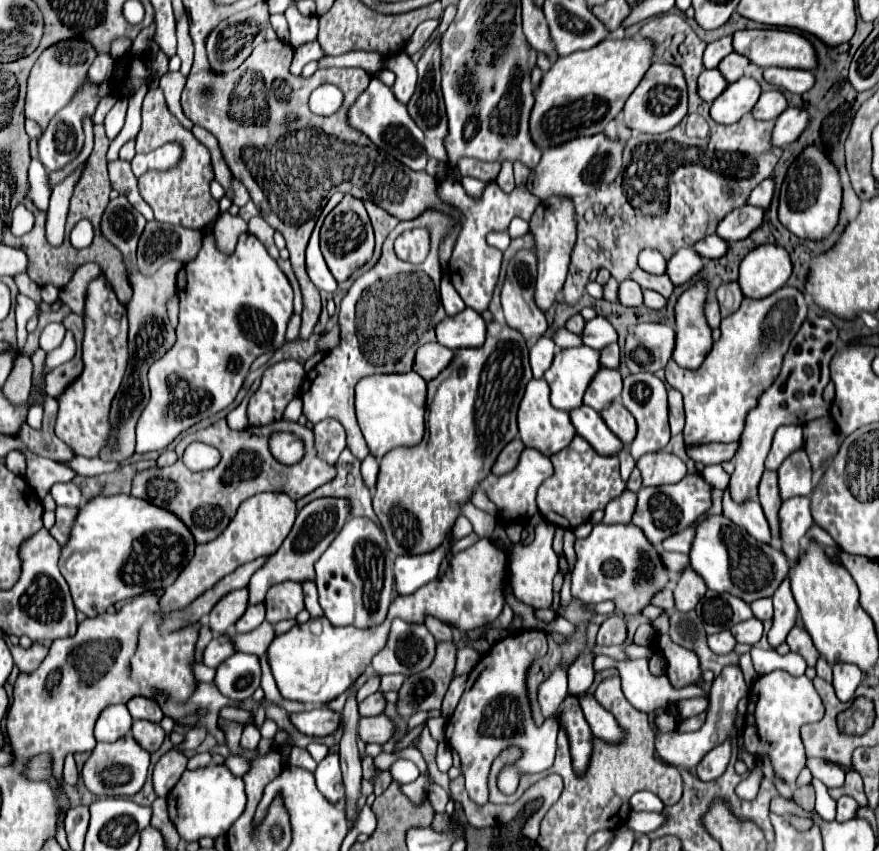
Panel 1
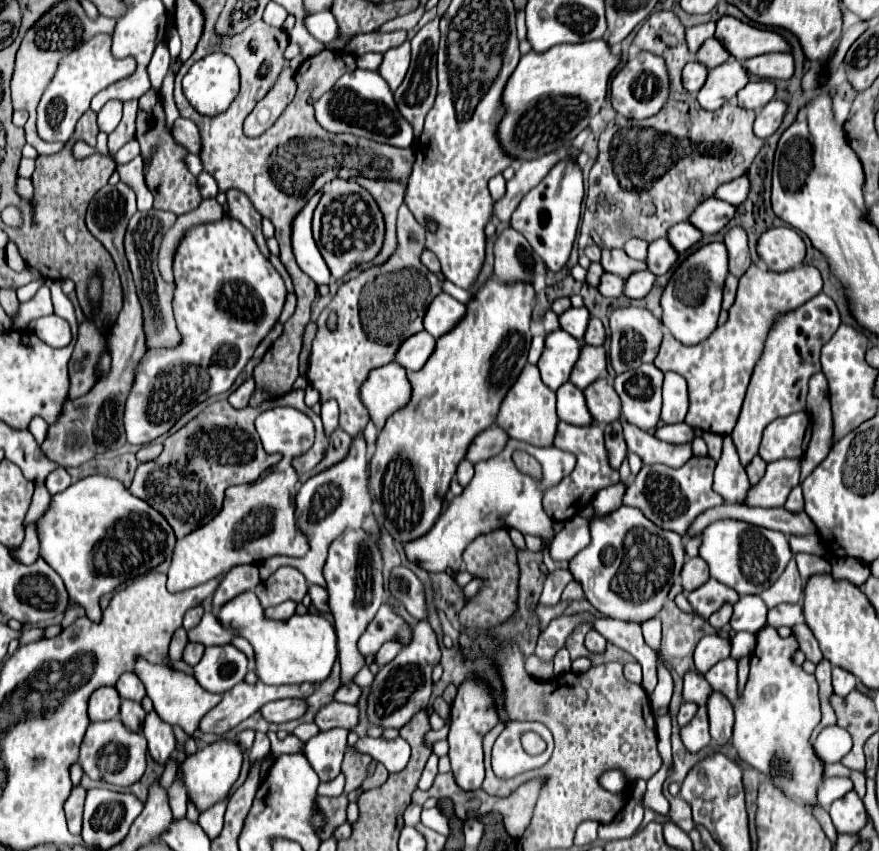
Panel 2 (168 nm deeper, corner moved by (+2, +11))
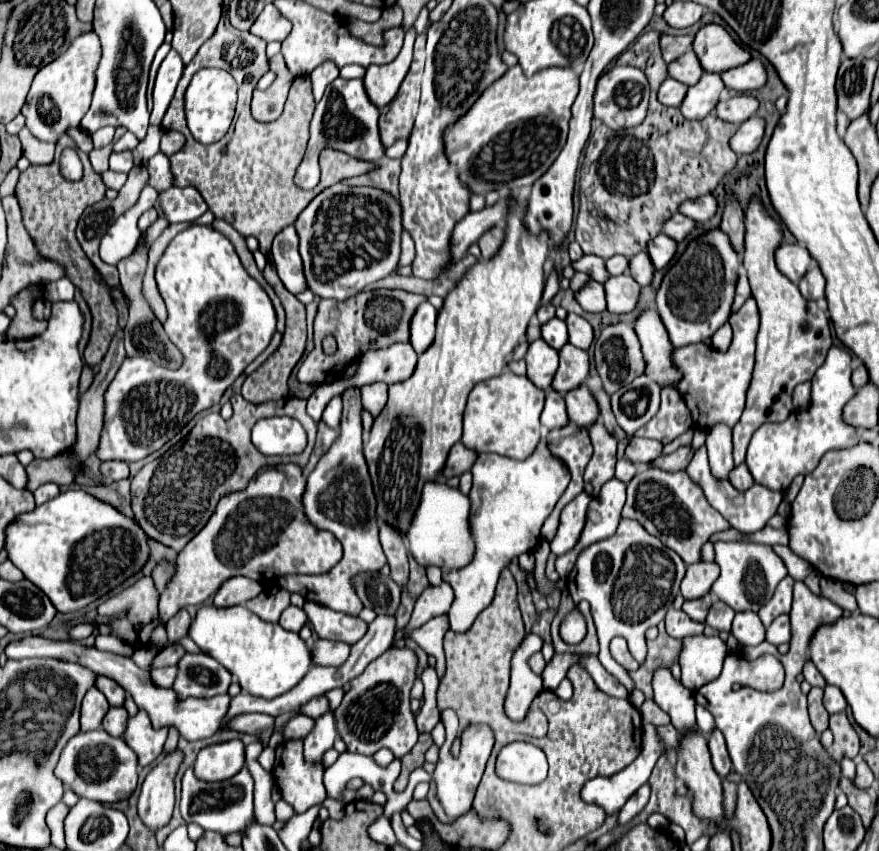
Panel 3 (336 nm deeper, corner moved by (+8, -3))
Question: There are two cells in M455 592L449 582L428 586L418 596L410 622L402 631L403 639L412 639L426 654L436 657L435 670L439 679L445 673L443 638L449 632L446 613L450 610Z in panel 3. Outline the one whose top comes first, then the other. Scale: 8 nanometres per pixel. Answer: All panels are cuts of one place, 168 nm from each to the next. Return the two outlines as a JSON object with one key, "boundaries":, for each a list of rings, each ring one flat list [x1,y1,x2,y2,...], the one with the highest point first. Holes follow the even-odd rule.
{"boundaries":[[[443,581,439,586,428,586,418,596,410,622,403,631,411,631,426,624,432,618,446,615,455,598,455,592,449,582]],[[446,615,432,618,420,628,411,631,402,631,403,639,412,639,426,654,436,657,435,670,439,679,445,673,445,654,443,638,449,632,449,623]]]}

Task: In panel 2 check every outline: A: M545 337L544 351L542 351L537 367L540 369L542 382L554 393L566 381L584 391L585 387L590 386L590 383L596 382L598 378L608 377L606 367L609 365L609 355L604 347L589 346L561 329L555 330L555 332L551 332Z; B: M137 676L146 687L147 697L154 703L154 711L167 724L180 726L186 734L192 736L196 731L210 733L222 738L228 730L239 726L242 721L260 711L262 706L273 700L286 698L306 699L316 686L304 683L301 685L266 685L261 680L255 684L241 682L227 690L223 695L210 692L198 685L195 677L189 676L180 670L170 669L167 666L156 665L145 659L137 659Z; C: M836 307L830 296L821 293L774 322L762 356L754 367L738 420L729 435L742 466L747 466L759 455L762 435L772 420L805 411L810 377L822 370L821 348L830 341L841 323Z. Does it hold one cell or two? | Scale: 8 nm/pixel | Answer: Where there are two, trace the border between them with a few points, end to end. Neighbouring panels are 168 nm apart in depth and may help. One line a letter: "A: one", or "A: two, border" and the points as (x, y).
A: two, border (583, 343), (578, 353), (578, 359), (570, 371), (569, 380)
B: two, border (221, 695), (219, 701), (200, 719), (197, 724), (197, 730)
C: one

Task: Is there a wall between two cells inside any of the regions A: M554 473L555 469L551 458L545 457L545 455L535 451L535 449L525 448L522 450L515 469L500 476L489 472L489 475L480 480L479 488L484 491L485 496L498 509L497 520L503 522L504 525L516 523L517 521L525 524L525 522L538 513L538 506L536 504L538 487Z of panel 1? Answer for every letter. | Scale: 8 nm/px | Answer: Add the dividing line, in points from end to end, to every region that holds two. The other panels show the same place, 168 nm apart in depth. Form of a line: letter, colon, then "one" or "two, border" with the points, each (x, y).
A: one

